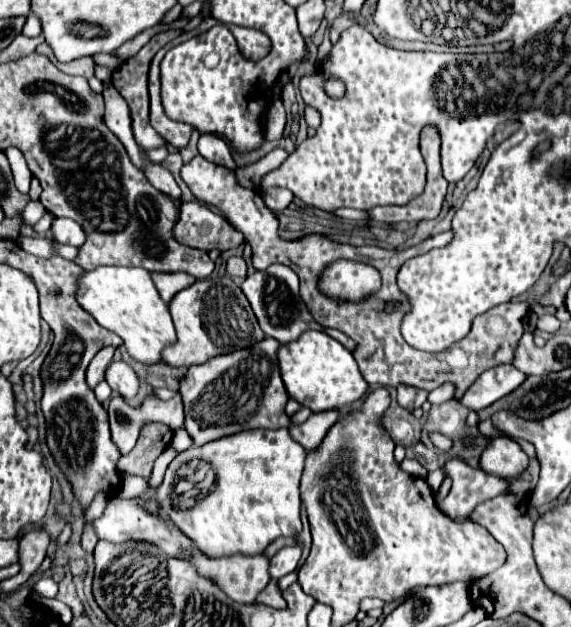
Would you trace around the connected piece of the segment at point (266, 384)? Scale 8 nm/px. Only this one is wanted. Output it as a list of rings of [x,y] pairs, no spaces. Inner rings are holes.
[[[266,337],[258,345],[252,345],[250,349],[212,357],[212,361],[188,367],[188,373],[180,383],[180,393],[182,393],[182,399],[184,399],[184,413],[186,413],[184,427],[190,433],[190,437],[194,439],[194,445],[204,445],[208,441],[216,441],[220,437],[228,437],[228,435],[248,431],[248,429],[280,429],[280,427],[286,427],[292,439],[298,441],[306,451],[314,451],[314,449],[320,447],[320,441],[326,437],[328,429],[338,421],[338,411],[314,413],[305,422],[298,425],[292,424],[290,417],[284,413],[288,393],[284,389],[280,369],[278,369],[278,357],[276,357],[278,347],[280,345],[274,339]],[[194,389],[202,389],[202,395],[196,403],[194,403]]]

